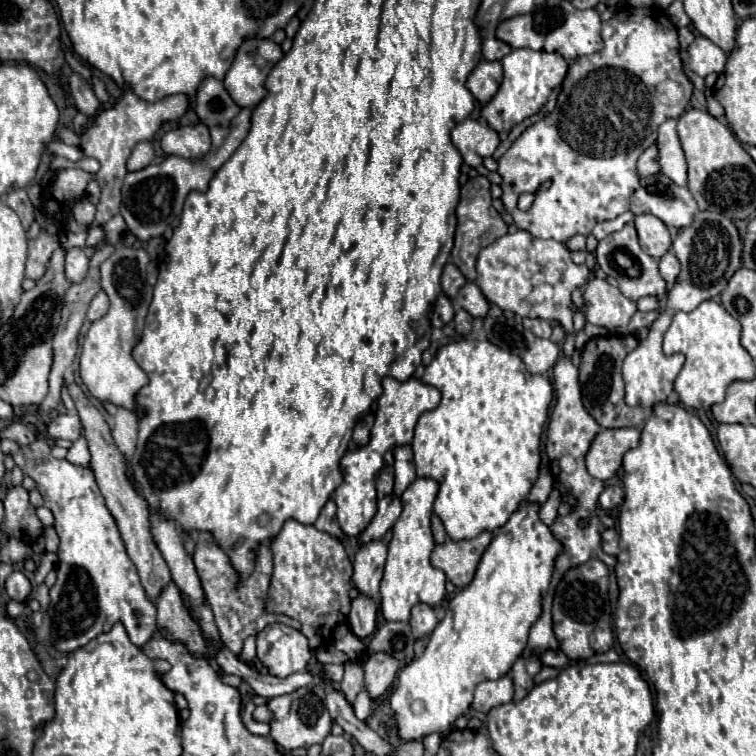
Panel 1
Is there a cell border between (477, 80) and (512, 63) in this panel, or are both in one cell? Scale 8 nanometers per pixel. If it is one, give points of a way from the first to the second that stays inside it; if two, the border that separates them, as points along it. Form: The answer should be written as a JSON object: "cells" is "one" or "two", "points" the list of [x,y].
{"cells":"two","points":[[481,106],[493,98],[499,89],[500,83],[503,81],[501,61]]}

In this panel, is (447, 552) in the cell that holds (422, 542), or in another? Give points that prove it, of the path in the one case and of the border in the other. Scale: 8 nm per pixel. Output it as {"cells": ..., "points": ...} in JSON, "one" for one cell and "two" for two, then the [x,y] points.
{"cells":"two","points":[[436,544],[431,556],[431,564],[435,568],[443,570],[448,580]]}

